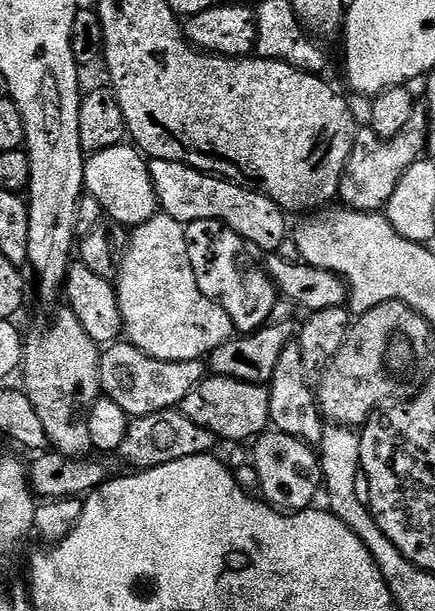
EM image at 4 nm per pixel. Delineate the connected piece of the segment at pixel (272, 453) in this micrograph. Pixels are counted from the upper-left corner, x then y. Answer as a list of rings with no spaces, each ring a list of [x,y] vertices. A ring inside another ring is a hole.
[[[268,430],[254,441],[257,477],[260,478],[258,491],[262,499],[279,512],[305,512],[312,507],[315,495],[320,495],[323,483],[321,456],[312,445],[301,442],[284,432]]]

